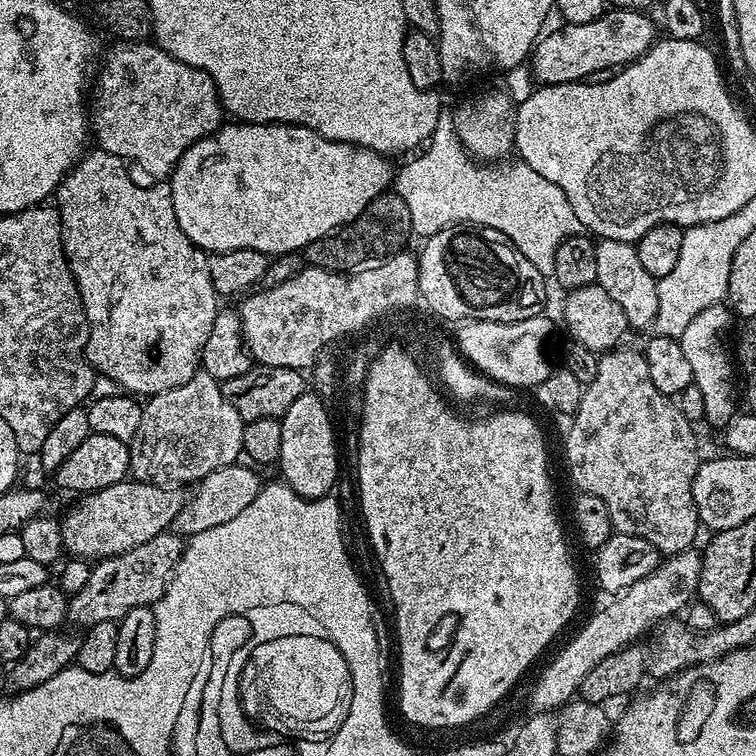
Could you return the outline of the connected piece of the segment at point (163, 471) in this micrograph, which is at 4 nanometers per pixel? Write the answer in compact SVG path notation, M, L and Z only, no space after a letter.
M198 370L194 378L180 387L166 390L157 396L147 397L142 410L142 423L138 434L128 444L130 454L130 472L135 479L147 484L166 484L169 486L195 485L204 480L206 474L214 474L222 466L230 466L241 459L243 448L243 430L245 420L226 402L221 383L212 375Z

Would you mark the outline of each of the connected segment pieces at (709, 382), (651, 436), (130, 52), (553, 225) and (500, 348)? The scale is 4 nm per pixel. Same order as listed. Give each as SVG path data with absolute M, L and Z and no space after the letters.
M721 302L706 306L700 314L696 314L694 318L690 319L690 324L686 326L686 330L683 330L679 336L682 350L686 353L686 359L690 361L693 385L698 390L702 390L703 405L705 407L704 420L707 423L717 424L717 426L727 424L738 412L738 408L736 408L738 384L737 381L736 384L732 381L732 372L734 376L734 356L730 351L730 344L728 348L728 331L732 328L732 320L734 321L734 313L727 303Z
M617 346L599 357L598 374L595 375L594 382L586 385L582 394L582 402L578 406L578 410L570 417L572 425L569 426L568 437L564 440L564 456L568 459L568 472L572 475L573 482L580 487L579 491L594 494L598 498L602 498L602 502L606 502L606 510L610 510L610 522L616 532L625 532L650 542L650 546L657 548L665 557L676 556L679 552L689 551L695 545L692 543L695 542L696 535L702 532L692 493L694 474L700 469L702 463L702 455L700 456L699 450L696 449L696 428L692 422L682 416L682 410L669 397L663 396L654 387L654 382L650 382L650 369L646 366L643 351L631 352L630 349L624 347Z
M116 42L116 45L109 50L104 56L104 69L100 72L100 85L96 88L96 93L90 96L90 132L97 140L99 151L109 152L115 156L119 156L125 162L137 164L138 167L144 168L144 172L148 176L156 176L152 178L168 178L171 177L172 171L176 168L176 164L182 158L182 154L202 138L206 138L211 132L220 129L222 123L222 105L220 95L216 92L214 82L210 78L210 74L206 74L202 70L198 70L194 66L190 66L186 62L182 62L178 58L171 56L168 51L161 48L155 42Z
M448 118L437 119L431 136L416 155L409 164L401 168L399 165L394 176L395 195L406 202L415 235L427 238L453 226L493 228L526 254L545 278L554 277L554 254L558 246L581 231L570 198L554 182L542 178L538 170L530 170L523 162L500 162L495 166L477 162L460 144Z
M541 314L522 322L466 320L457 327L460 329L454 344L464 360L482 375L519 390L536 390L553 369L544 353L544 343L552 332L552 324L546 317Z

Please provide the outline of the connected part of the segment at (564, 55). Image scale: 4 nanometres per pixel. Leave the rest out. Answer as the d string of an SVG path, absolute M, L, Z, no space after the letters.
M608 10L601 19L594 22L564 22L559 26L561 28L557 32L549 31L541 35L530 53L530 71L541 85L587 81L595 77L592 76L595 72L607 73L632 63L654 43L654 23L648 14L640 10Z

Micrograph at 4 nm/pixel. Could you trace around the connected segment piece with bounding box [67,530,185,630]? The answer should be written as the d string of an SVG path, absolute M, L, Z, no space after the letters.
M169 530L150 538L150 542L142 546L134 546L134 550L126 550L126 554L99 561L93 567L86 586L71 593L67 623L77 624L80 630L87 630L98 622L118 622L130 614L130 610L155 606L172 579L172 571L178 566L184 545L185 541L175 531Z

